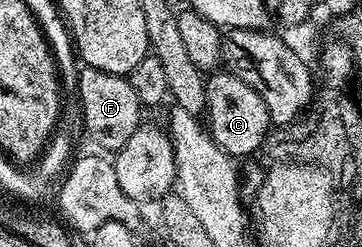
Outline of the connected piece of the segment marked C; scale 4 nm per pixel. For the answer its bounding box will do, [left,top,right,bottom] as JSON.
[205,71,271,159]

